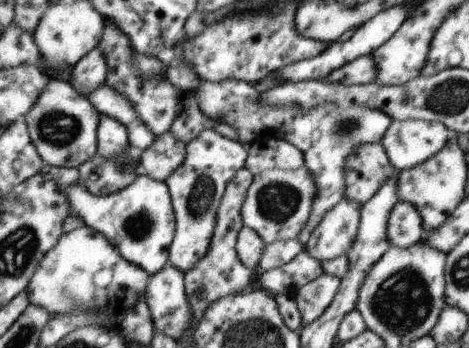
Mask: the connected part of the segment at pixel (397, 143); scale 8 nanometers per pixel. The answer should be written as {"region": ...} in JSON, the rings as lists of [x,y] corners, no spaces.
{"region":[[[394,120],[380,146],[386,150],[390,164],[396,172],[414,170],[436,154],[440,154],[452,138],[450,128],[442,122],[426,120]]]}

